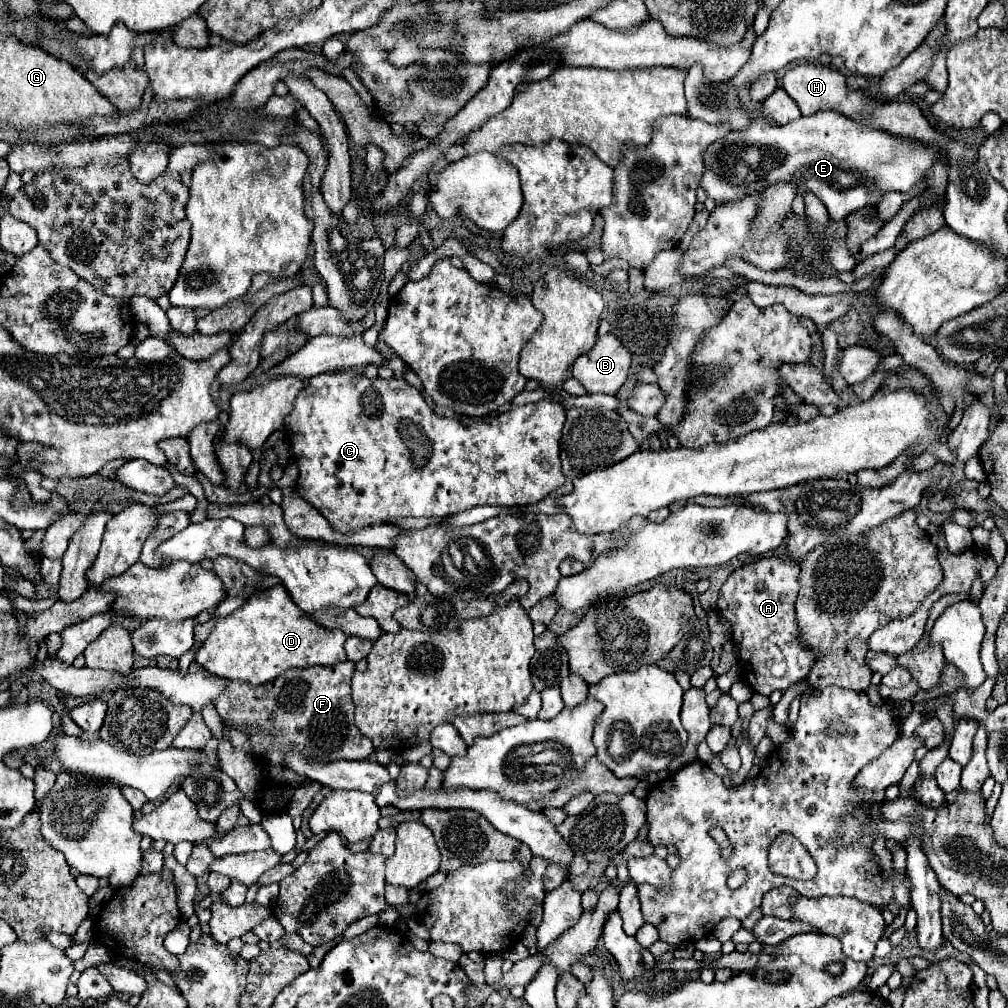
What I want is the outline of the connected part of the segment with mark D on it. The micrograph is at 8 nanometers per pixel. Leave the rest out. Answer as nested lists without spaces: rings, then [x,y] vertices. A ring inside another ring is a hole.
[[[273,586],[259,594],[253,594],[241,608],[225,618],[217,618],[211,634],[199,648],[195,662],[221,678],[237,678],[249,682],[253,686],[275,680],[289,668],[309,668],[309,666],[335,666],[337,662],[345,662],[345,636],[343,630],[327,630],[303,614],[297,604],[289,598],[283,586]]]

